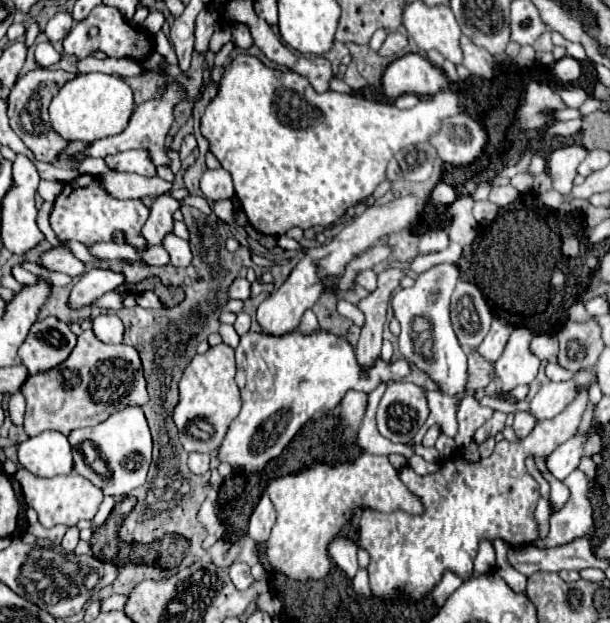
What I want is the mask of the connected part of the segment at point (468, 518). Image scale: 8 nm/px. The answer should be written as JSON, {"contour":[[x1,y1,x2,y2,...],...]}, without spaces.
{"contour":[[585,389,555,419,537,423,535,429,517,443,499,441,493,455,475,465,467,463,461,455,455,455,455,459,443,461,441,471,433,475,421,477,409,467,401,469,401,481,421,499,423,513,363,511,359,521,359,547,371,557,367,569,371,595,385,603,395,603,399,597,421,601,435,589,447,571,465,581,471,579,479,541,503,539,511,547,533,543,537,539,533,511,539,499,539,483,527,473,525,459,545,459,555,447,573,437,587,403,589,393]]}

